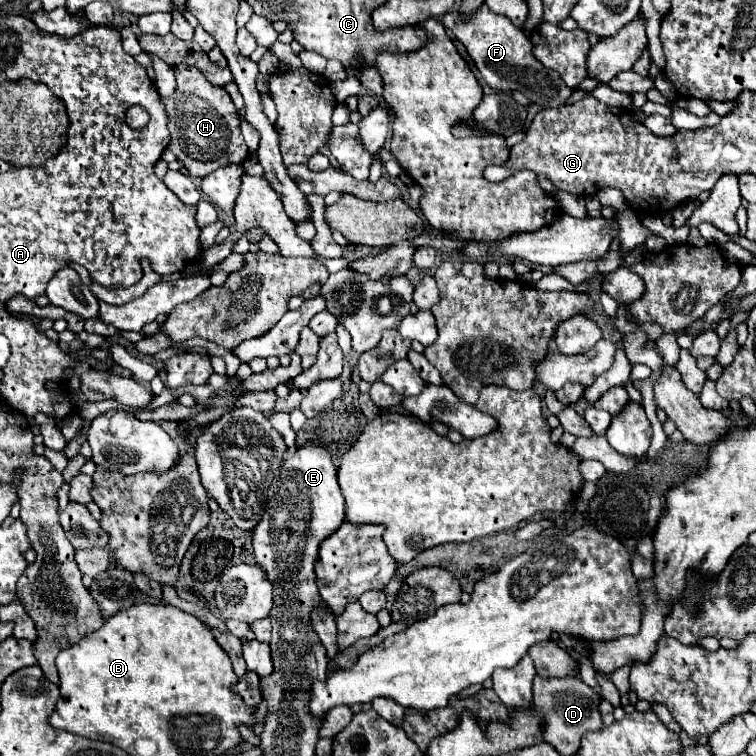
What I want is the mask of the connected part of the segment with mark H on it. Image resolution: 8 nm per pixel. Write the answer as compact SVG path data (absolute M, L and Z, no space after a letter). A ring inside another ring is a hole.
M174 66L174 74L178 82L176 92L168 98L162 98L170 130L168 150L194 178L204 178L212 170L228 164L242 164L248 158L248 146L240 134L238 110L228 92L210 84L204 74L192 66Z

